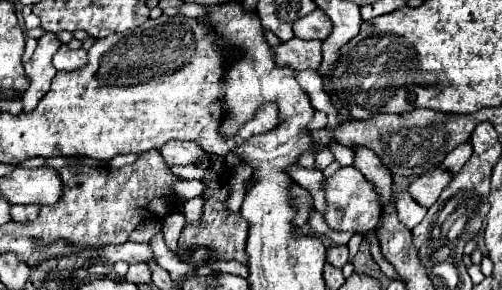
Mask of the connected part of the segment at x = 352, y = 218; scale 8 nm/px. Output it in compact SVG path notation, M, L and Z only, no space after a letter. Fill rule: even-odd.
M341 167L333 177L325 179L325 197L327 197L327 213L325 221L335 231L351 231L351 233L369 233L377 227L383 203L375 185L361 175L355 167Z

